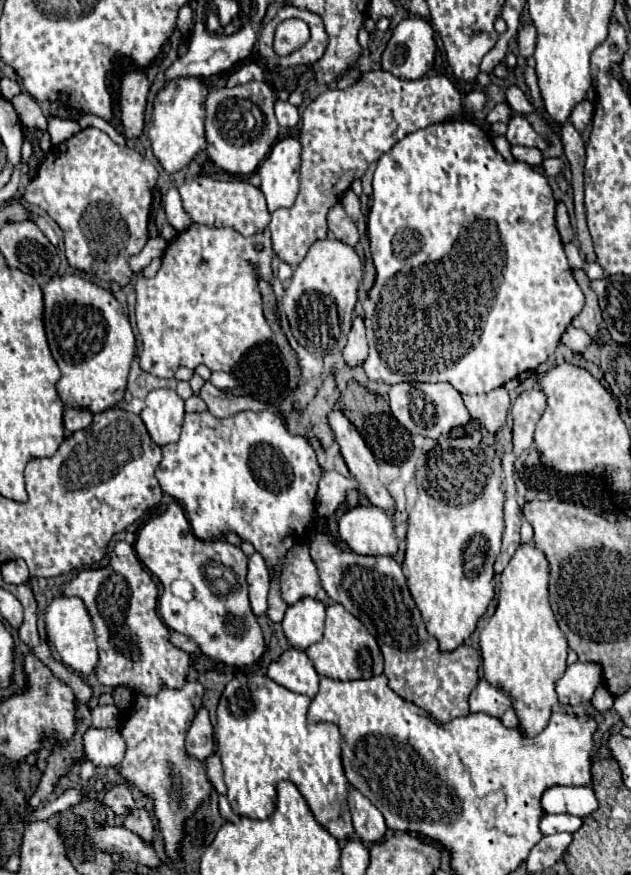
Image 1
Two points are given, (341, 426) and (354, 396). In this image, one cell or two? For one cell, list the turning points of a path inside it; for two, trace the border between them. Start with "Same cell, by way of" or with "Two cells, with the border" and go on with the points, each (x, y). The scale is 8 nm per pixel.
Two cells, with the border (337, 407), (356, 427), (356, 430), (366, 441), (368, 448), (370, 448), (378, 463)

